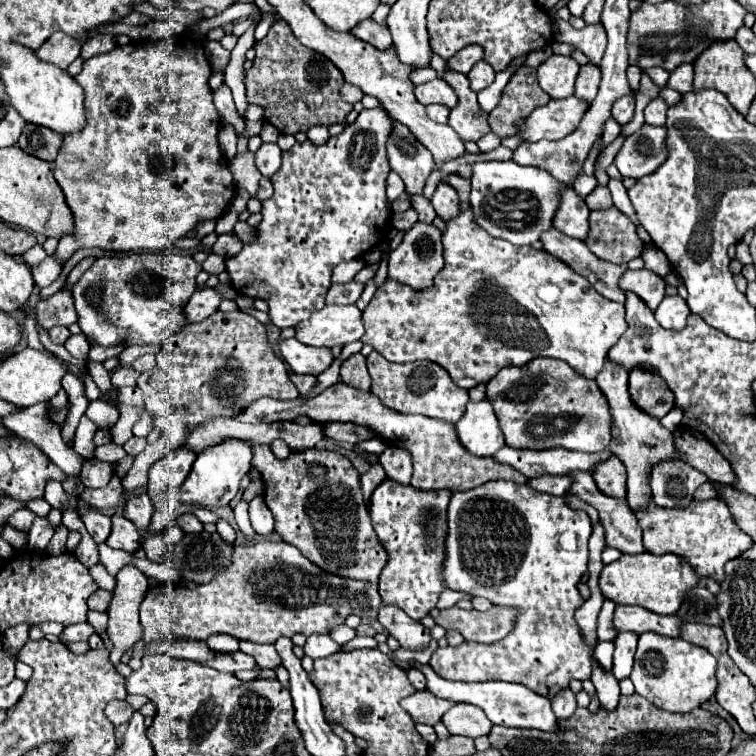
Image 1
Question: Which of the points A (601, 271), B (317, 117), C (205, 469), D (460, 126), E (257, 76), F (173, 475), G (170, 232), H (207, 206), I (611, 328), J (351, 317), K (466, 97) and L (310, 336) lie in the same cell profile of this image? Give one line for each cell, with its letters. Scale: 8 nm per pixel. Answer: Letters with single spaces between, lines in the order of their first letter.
A
B E
C
D K
F
G H
I
J L

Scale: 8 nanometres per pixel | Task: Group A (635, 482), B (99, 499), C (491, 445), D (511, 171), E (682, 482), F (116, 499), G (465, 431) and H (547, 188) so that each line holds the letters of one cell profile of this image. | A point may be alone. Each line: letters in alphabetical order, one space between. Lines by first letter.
A
B F
C G
D H
E

